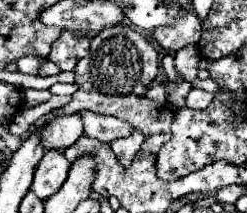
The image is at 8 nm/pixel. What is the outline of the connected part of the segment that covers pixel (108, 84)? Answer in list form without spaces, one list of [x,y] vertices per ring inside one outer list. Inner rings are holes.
[[[123,24],[109,26],[93,38],[91,54],[81,58],[81,62],[77,62],[75,66],[75,82],[79,84],[79,90],[73,94],[73,100],[67,106],[53,110],[51,114],[37,120],[29,130],[37,130],[41,122],[47,124],[57,114],[91,110],[97,114],[117,116],[133,124],[145,136],[141,144],[141,152],[157,154],[161,146],[171,138],[171,122],[173,122],[173,110],[169,106],[163,106],[145,96],[149,84],[155,80],[157,74],[159,74],[157,46],[131,26],[123,26]]]

